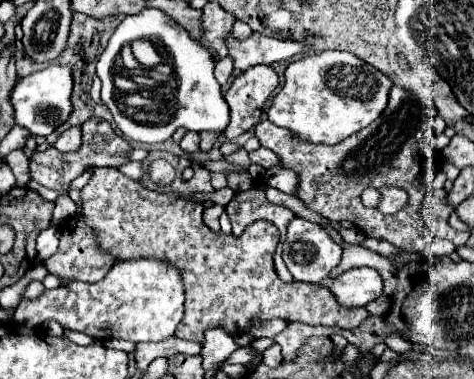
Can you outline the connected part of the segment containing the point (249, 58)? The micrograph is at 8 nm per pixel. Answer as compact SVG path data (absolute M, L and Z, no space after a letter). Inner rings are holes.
M254 33L250 39L236 41L232 35L226 37L230 57L234 59L234 67L246 71L254 65L274 65L278 61L286 61L298 53L308 51L308 45L290 39L274 39L260 33Z

